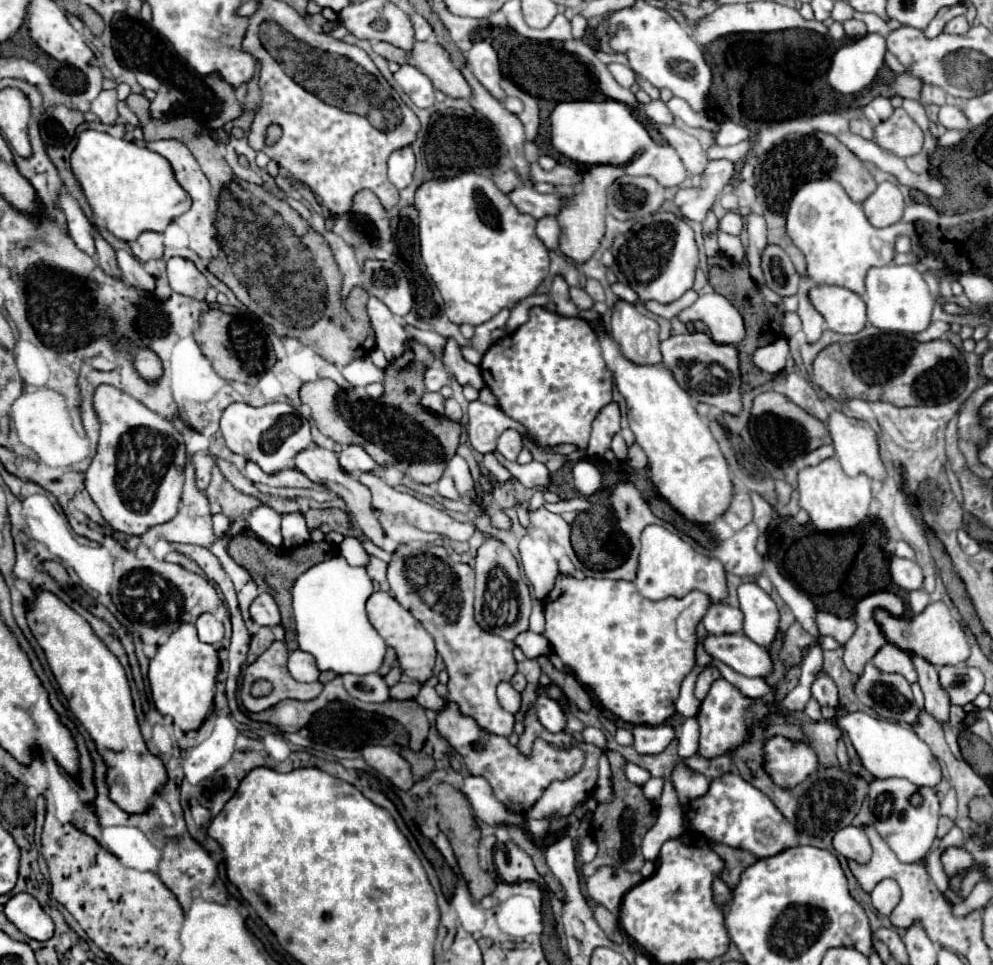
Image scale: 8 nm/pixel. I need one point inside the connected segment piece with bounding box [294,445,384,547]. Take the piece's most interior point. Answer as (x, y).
(320, 465)

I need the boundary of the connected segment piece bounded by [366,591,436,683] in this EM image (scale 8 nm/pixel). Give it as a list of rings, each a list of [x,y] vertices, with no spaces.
[[[384,591],[374,593],[368,599],[366,607],[368,607],[370,623],[378,629],[378,633],[382,635],[386,645],[396,649],[398,665],[402,667],[402,671],[408,677],[416,679],[418,683],[424,683],[426,679],[430,679],[432,669],[434,669],[434,661],[436,661],[436,649],[434,649],[434,641],[432,641],[430,633],[420,625],[420,621],[416,621],[408,609],[404,609],[392,595],[388,595]]]

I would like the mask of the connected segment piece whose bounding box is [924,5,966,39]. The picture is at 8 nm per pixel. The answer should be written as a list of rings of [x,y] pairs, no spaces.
[[[958,5],[956,9],[952,9],[952,7],[944,7],[944,9],[940,9],[940,13],[932,19],[932,23],[924,29],[924,35],[926,37],[938,37],[942,31],[944,31],[944,25],[950,21],[950,19],[954,19],[954,17],[958,17],[958,15],[962,15],[962,13],[966,13],[966,7],[964,5]]]

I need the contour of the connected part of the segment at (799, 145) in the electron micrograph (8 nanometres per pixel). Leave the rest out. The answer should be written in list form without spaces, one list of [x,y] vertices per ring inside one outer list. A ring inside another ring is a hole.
[[[828,133],[788,137],[782,143],[774,145],[766,153],[766,159],[760,163],[760,179],[756,183],[756,197],[768,225],[768,243],[780,245],[790,255],[800,275],[806,273],[806,261],[800,249],[796,249],[796,245],[792,245],[792,239],[786,235],[786,211],[788,211],[792,195],[804,183],[814,179],[824,179],[824,177],[838,181],[848,193],[848,197],[856,203],[864,203],[876,189],[876,181],[872,173],[868,171],[868,167],[846,145],[842,145],[834,135],[828,135]]]

